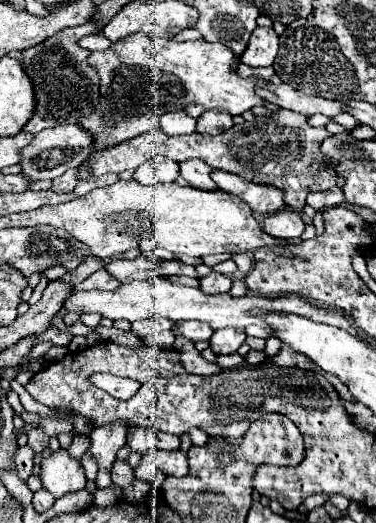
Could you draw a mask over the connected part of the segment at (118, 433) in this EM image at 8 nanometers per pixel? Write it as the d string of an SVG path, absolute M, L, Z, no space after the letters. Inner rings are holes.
M123 423L95 427L93 433L89 435L89 439L91 439L89 451L93 453L98 465L95 485L99 489L111 485L111 467L113 467L117 451L125 445L125 435L127 435L127 425L123 425Z

